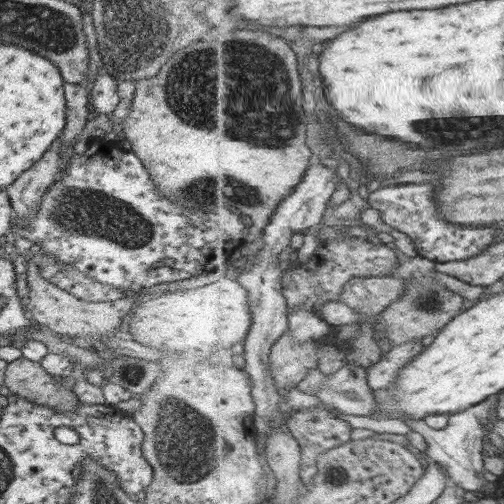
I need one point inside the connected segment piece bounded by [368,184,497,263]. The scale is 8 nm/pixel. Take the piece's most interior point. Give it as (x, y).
(410, 208)

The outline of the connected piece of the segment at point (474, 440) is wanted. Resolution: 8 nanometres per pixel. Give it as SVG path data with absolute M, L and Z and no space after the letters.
M499 394L491 396L487 401L477 404L475 407L450 415L447 426L443 429L431 428L423 419L407 417L405 422L413 431L420 433L424 437L427 442L426 457L436 461L444 468L450 483L457 484L467 491L483 492L485 496L495 494L495 490L484 490L487 480L483 476L486 471L483 446L487 441L486 435L491 431L491 425L487 418L493 414L493 411L497 413L499 398Z

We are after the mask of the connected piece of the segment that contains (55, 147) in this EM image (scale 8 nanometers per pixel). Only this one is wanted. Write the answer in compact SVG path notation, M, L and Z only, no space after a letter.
M57 136L36 163L6 186L11 223L24 227L34 217L38 202L59 171L61 149L62 144Z

